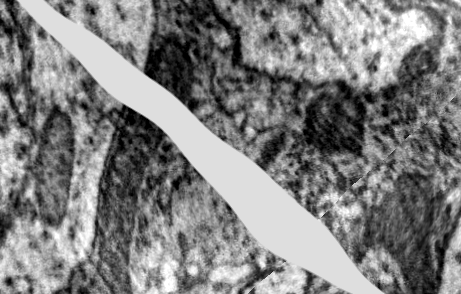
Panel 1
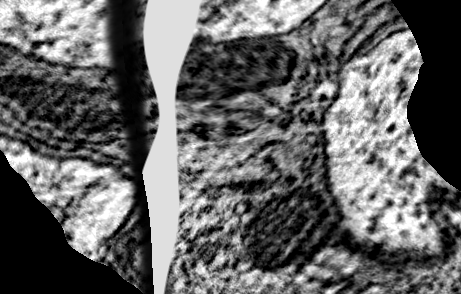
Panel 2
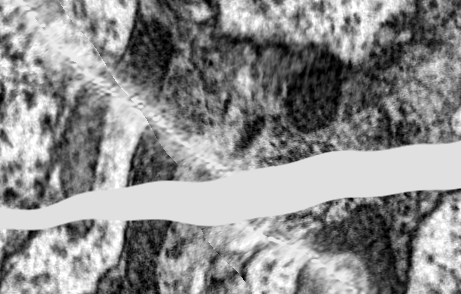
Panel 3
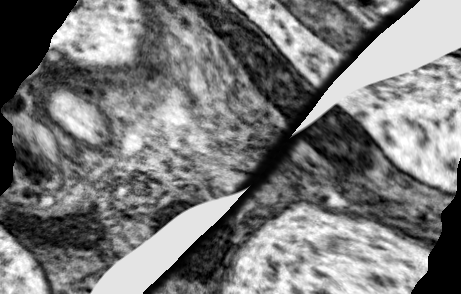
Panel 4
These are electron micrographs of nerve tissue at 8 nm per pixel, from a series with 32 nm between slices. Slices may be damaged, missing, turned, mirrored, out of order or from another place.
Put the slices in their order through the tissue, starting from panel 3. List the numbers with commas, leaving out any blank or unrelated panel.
3, 1, 2, 4

